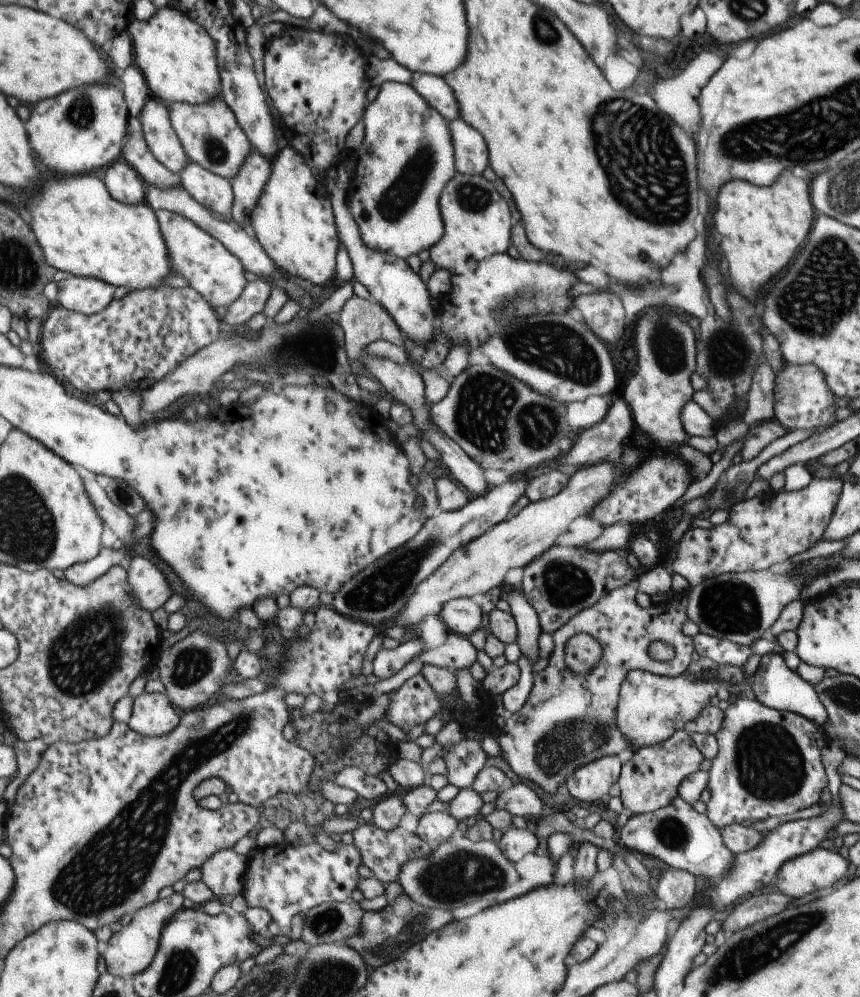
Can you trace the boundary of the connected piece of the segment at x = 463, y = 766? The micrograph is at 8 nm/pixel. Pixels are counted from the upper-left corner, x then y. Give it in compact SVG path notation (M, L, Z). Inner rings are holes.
M461 739L453 743L442 758L447 782L458 789L470 788L481 768L485 766L485 756L478 740Z

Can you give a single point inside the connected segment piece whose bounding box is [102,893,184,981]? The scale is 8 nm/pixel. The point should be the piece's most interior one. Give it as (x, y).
(130, 950)

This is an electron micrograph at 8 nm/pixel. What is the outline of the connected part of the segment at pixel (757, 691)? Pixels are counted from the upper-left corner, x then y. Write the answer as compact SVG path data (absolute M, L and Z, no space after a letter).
M768 653L761 656L757 670L753 674L750 688L754 692L754 699L763 706L768 706L773 710L798 714L816 725L825 722L825 708L819 702L812 685L802 680L801 676L797 676L795 670L789 670L779 653Z

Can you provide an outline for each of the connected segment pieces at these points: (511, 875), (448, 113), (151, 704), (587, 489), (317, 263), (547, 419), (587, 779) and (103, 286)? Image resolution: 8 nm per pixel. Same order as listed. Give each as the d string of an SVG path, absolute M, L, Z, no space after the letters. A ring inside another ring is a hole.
M456 833L434 847L429 856L407 860L397 870L396 883L417 906L450 911L473 902L479 902L479 908L487 908L503 900L503 892L518 878L514 864L503 856L492 840L473 841Z
M411 72L411 82L407 86L411 86L411 90L417 92L417 96L429 108L437 110L443 116L443 120L449 121L457 116L455 98L451 94L449 84L443 82L443 78L423 72Z
M143 692L133 700L126 724L141 736L165 736L178 724L177 712L164 694Z
M625 448L619 462L599 462L599 464L587 464L581 466L573 474L569 475L567 484L553 496L533 502L529 502L521 510L509 518L503 519L492 526L485 534L469 542L467 546L458 548L423 582L417 584L415 592L405 602L403 610L399 610L391 623L381 625L382 627L401 626L401 628L412 628L419 624L427 616L439 615L439 610L445 602L457 598L479 597L490 588L496 588L503 582L503 576L512 568L522 568L541 552L555 544L559 536L563 536L571 524L573 518L587 514L605 494L607 488L615 482L613 478L631 466L635 466L639 460L639 452L635 448Z
M289 145L281 148L270 165L269 180L255 208L249 212L250 231L269 260L281 270L311 282L317 291L334 284L339 239L328 193L307 168L299 152Z
M471 364L464 368L450 383L447 394L443 400L437 404L431 405L429 418L435 424L435 428L443 432L449 440L453 440L459 448L463 450L479 468L504 470L511 467L513 473L525 472L535 466L548 465L555 466L557 460L565 456L571 448L573 438L567 438L571 435L571 428L565 420L567 404L549 400L547 396L539 396L517 382L516 378L509 376L507 372L501 372L499 368L491 364Z
M607 755L576 768L565 779L573 799L581 802L606 800L609 788L617 783L622 764L617 755Z
M69 275L57 283L55 304L89 316L111 302L114 290L115 286L91 276Z

